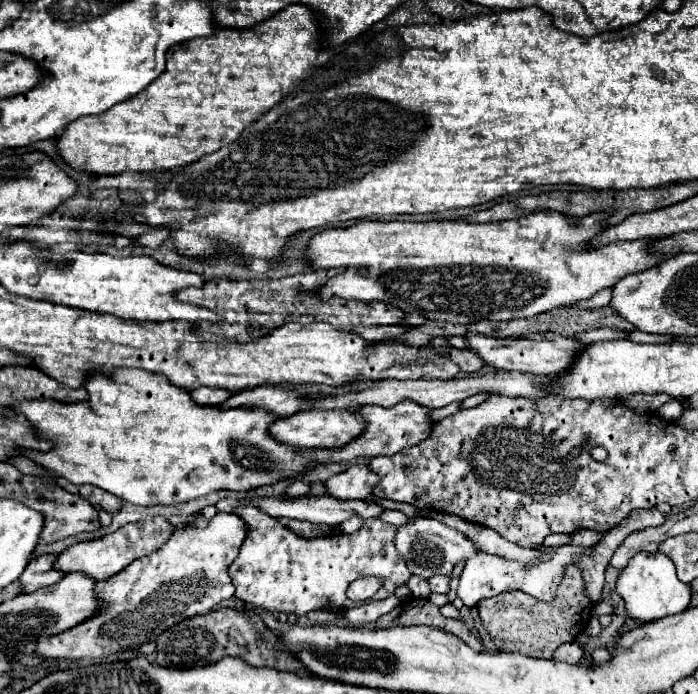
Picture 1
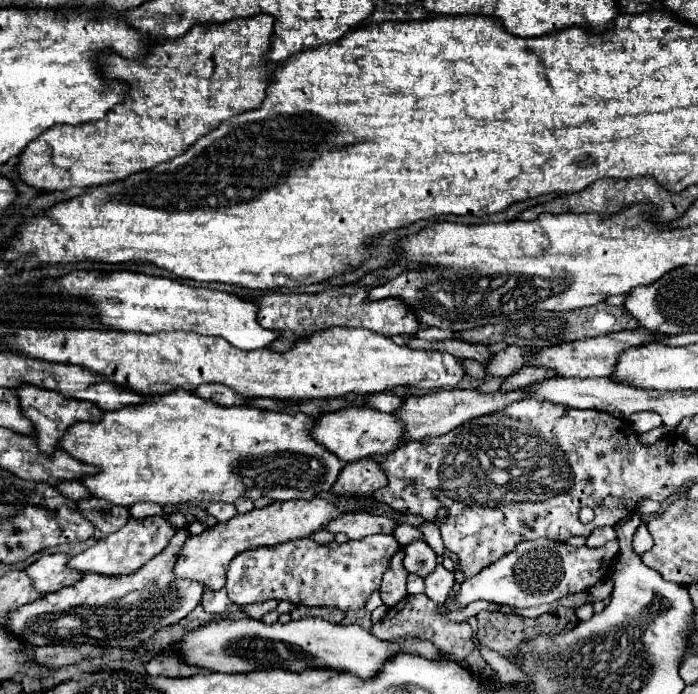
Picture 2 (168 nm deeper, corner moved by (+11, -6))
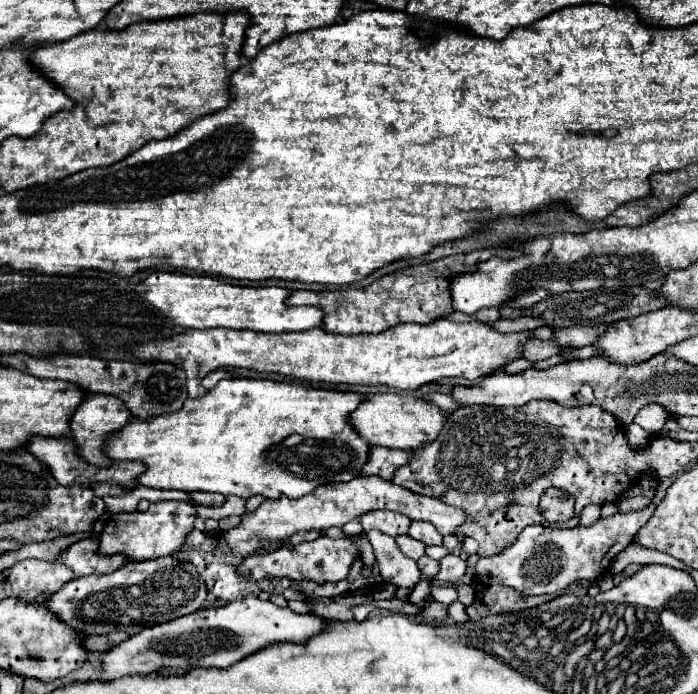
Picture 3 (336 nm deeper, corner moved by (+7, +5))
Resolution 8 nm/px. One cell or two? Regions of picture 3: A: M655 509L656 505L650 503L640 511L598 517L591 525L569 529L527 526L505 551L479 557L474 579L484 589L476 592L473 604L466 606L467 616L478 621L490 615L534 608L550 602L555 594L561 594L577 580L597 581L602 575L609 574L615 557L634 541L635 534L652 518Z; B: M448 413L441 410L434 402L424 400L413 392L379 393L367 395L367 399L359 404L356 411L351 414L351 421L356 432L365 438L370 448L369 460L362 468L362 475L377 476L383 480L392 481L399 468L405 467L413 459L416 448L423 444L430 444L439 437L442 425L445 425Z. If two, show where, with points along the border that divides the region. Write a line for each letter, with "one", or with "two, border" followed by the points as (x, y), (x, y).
A: two, border (484, 587), (491, 583), (501, 583), (525, 594), (551, 593), (554, 595)
B: two, border (371, 446), (382, 445), (413, 451)

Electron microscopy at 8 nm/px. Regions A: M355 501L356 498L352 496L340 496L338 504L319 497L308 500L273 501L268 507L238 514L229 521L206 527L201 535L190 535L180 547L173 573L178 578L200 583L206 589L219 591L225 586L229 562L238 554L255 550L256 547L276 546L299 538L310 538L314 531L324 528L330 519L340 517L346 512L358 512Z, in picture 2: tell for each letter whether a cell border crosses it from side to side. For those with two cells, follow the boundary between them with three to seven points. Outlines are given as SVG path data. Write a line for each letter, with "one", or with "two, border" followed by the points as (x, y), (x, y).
A: one

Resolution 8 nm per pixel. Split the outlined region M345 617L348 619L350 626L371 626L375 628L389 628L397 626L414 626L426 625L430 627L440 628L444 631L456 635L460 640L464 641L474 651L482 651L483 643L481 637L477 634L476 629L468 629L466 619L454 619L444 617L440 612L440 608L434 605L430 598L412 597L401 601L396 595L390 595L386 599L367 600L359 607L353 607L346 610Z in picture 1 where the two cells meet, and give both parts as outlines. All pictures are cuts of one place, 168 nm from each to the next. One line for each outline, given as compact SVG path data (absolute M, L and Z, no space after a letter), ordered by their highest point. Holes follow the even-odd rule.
M390 595L386 599L367 600L359 607L353 607L346 610L345 617L348 619L350 626L371 626L386 615L390 613L401 600L396 595Z
M412 597L401 601L390 613L386 613L373 624L375 628L389 628L397 626L426 625L440 628L456 635L474 651L482 651L483 643L476 629L468 629L466 619L444 617L440 608L434 605L430 598Z

